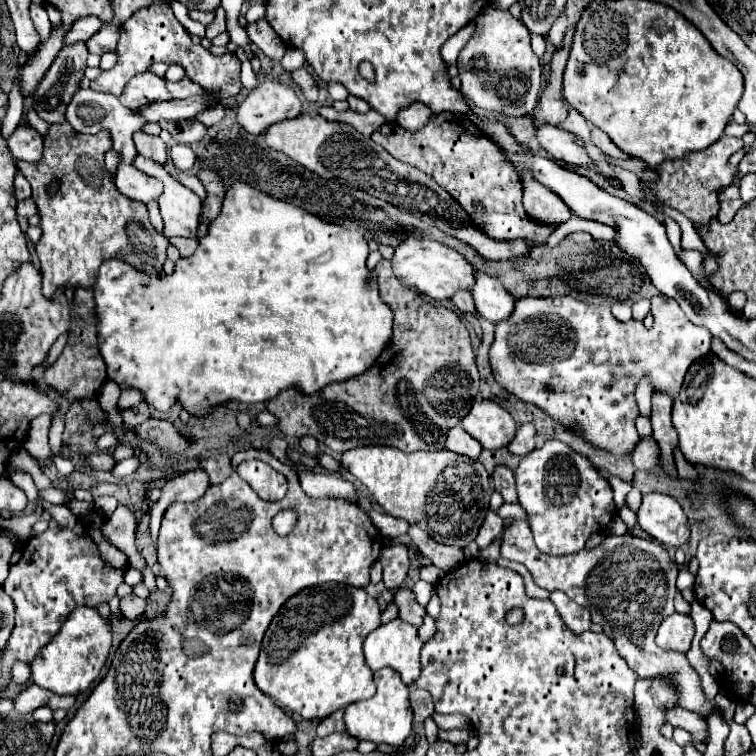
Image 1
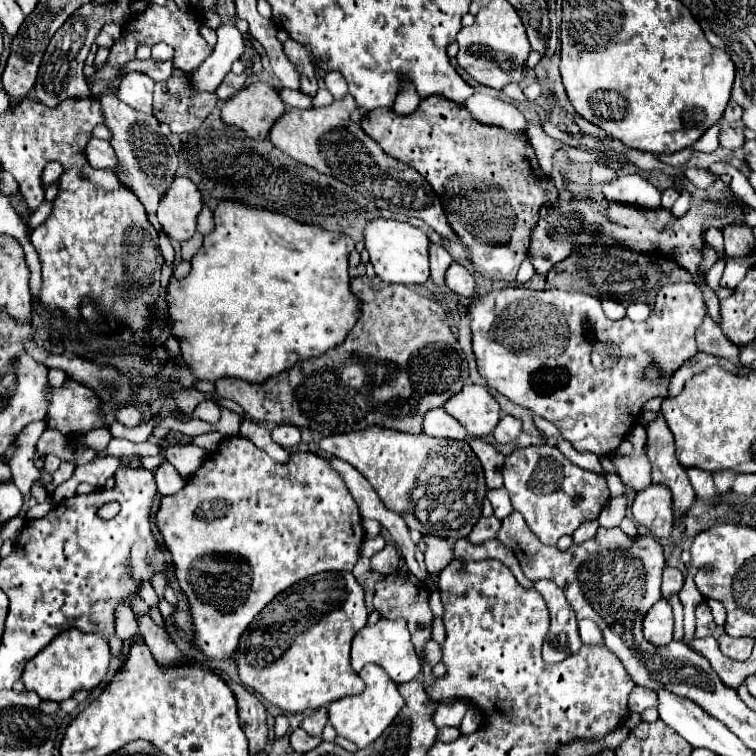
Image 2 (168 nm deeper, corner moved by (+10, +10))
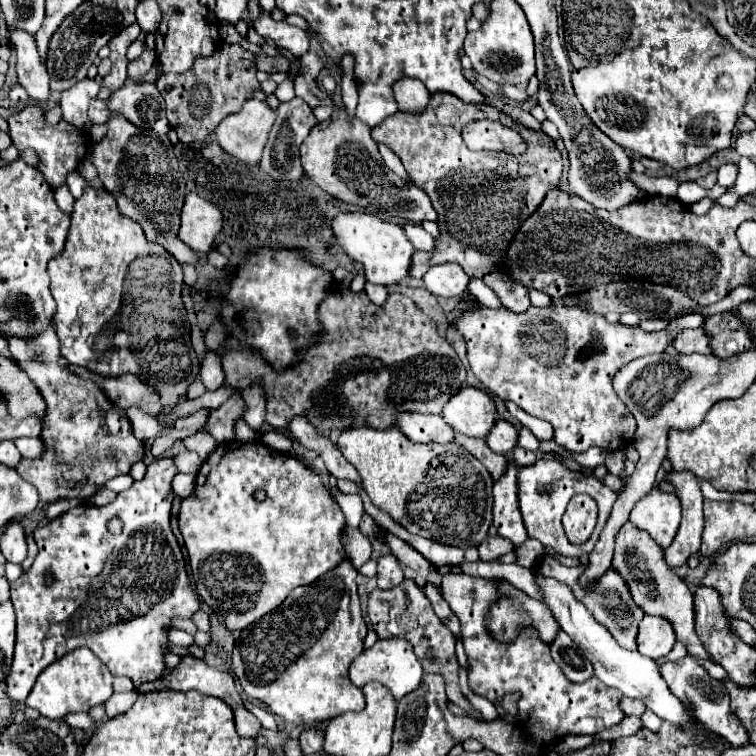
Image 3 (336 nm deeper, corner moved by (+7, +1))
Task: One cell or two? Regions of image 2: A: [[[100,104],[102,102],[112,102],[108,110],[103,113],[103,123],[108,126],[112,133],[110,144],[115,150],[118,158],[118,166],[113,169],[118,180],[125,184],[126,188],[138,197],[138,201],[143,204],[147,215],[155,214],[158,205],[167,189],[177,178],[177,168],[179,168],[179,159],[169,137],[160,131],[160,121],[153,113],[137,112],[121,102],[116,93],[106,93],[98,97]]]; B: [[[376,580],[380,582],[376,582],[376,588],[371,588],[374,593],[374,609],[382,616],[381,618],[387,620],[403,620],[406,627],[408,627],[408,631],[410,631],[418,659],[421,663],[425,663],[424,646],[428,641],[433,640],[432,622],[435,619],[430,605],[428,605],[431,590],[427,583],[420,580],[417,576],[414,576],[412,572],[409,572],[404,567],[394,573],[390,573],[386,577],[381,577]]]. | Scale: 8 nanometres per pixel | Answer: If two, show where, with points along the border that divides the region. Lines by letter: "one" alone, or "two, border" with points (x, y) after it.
A: one
B: one

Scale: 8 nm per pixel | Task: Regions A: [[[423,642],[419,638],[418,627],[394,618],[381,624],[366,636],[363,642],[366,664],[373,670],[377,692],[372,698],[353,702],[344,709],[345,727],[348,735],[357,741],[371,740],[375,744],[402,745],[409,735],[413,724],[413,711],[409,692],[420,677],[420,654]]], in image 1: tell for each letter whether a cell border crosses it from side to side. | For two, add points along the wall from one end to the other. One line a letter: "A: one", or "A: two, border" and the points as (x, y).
A: two, border (373, 671), (381, 667), (391, 667), (410, 687)

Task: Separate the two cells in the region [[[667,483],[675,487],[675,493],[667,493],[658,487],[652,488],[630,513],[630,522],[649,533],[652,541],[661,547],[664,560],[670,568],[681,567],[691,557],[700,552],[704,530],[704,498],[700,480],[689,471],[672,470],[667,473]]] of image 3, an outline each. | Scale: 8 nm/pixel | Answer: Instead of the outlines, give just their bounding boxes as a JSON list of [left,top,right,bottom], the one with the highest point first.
[[664,470,704,568],[630,488,682,549]]

